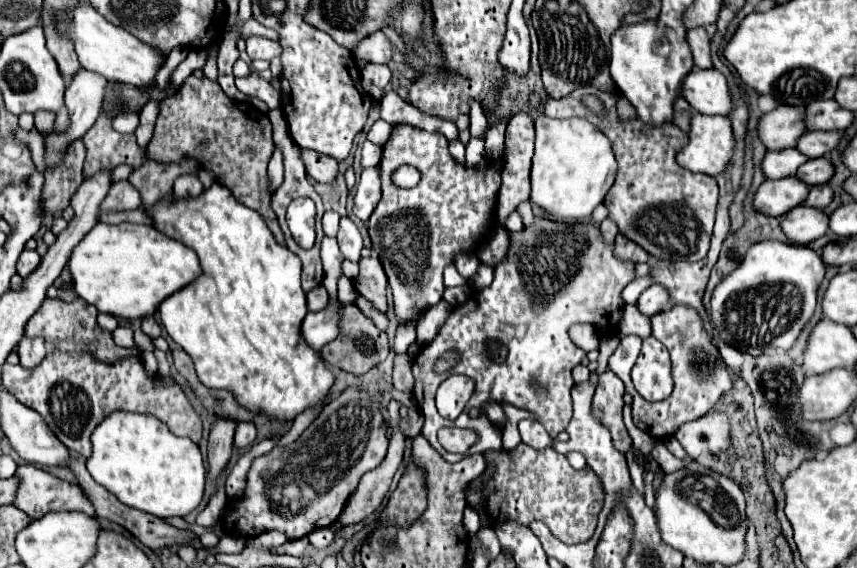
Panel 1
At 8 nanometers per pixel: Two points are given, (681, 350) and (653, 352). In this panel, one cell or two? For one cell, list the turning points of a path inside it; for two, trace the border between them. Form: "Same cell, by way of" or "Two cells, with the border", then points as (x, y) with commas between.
Two cells, with the border (672, 391), (674, 388), (674, 380), (671, 373), (671, 354), (668, 352), (668, 349), (662, 344), (662, 342), (660, 342), (655, 336), (651, 335)

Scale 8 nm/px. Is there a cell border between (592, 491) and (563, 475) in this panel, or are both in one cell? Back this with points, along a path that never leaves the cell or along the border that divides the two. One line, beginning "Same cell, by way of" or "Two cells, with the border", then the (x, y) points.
Same cell, by way of (579, 479)

